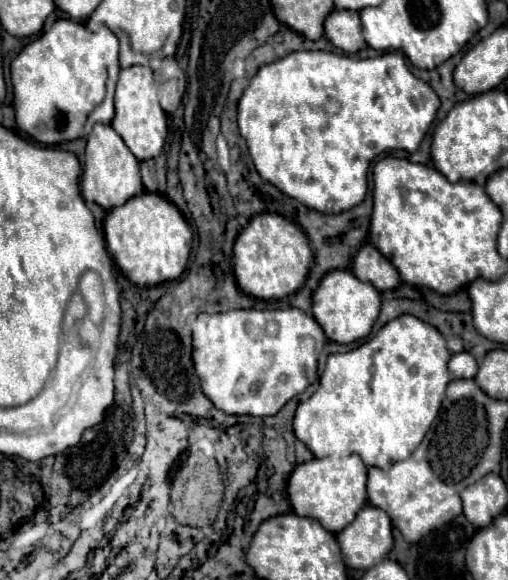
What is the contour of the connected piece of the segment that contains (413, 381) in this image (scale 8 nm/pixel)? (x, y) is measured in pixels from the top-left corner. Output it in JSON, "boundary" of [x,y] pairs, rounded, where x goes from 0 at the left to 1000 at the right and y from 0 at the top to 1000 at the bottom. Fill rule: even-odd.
{"boundary":[[[805,541],[762,555],[738,583],[699,603],[648,614],[624,676],[585,700],[577,724],[581,752],[616,779],[620,790],[679,790],[687,783],[707,783],[719,803],[742,803],[754,810],[785,793],[797,793],[829,766],[868,703],[876,669],[892,655],[880,638],[884,617],[888,607],[860,566]]]}

